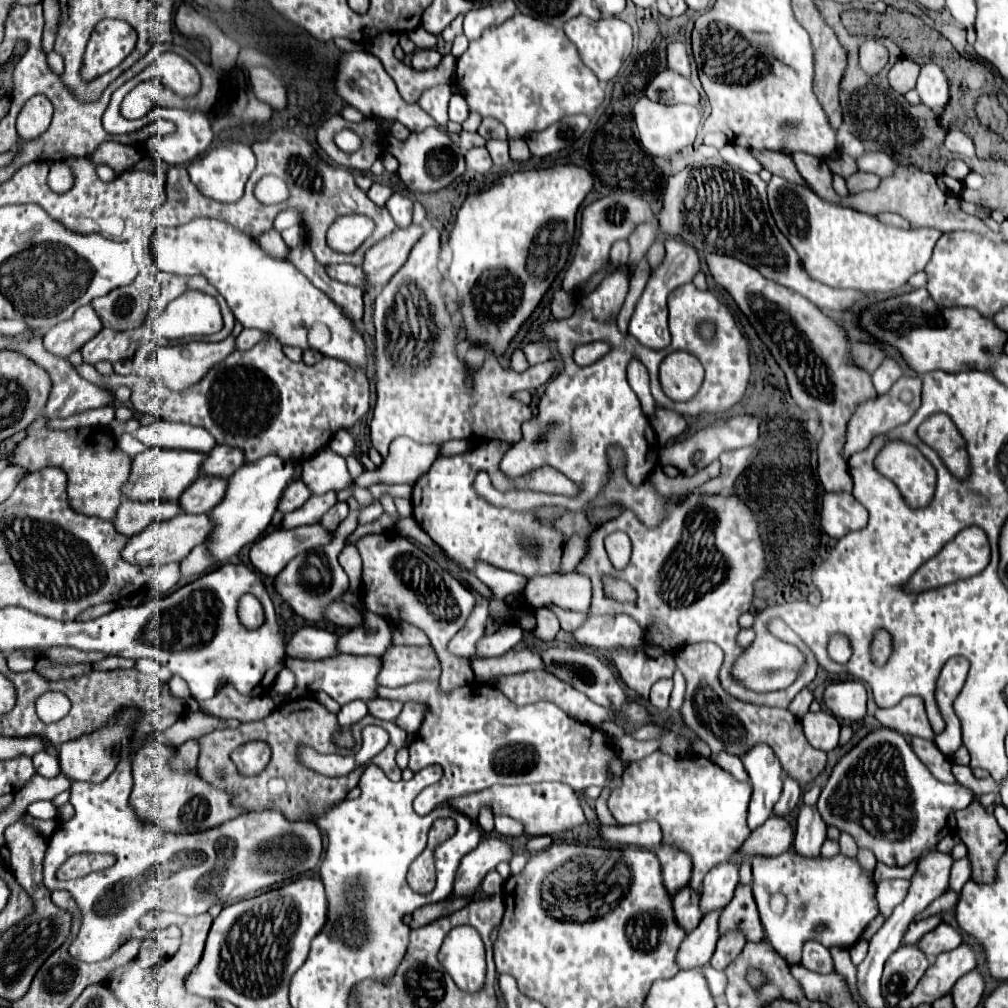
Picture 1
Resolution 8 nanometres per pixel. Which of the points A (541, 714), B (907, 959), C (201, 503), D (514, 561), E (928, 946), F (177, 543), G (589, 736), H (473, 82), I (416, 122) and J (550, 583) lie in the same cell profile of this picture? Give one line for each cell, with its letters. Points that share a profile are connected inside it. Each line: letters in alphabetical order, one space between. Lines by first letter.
A G
B
C
D
E
F
H
I
J

